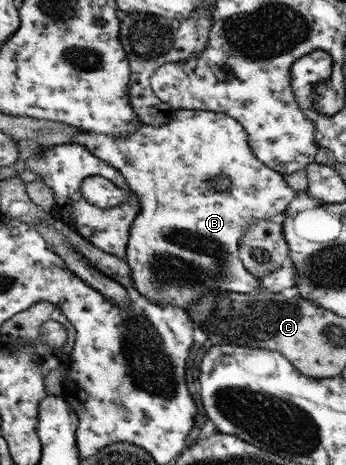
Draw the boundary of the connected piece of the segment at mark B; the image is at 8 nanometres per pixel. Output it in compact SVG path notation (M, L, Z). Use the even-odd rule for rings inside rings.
M179 110L175 111L174 118L170 118L170 122L162 123L162 126L151 126L144 124L143 128L138 130L136 134L130 134L128 138L116 138L116 136L108 136L106 134L96 134L87 131L78 132L78 136L70 143L75 143L86 147L96 159L104 161L104 163L116 167L119 173L126 178L126 183L132 191L137 192L140 197L139 214L135 218L130 230L130 240L127 242L127 256L125 262L131 268L131 279L133 280L133 288L131 291L135 293L147 295L151 299L152 304L164 306L170 304L172 306L183 308L184 310L191 308L197 300L207 292L213 290L226 290L240 294L248 294L260 292L262 279L248 271L244 266L243 260L239 256L239 245L242 243L244 229L252 224L254 220L268 220L274 218L277 214L282 213L292 201L295 200L296 191L287 182L285 175L280 171L268 168L267 164L256 159L255 152L252 151L250 138L246 128L238 120L231 118L231 115L212 112L208 110ZM214 177L228 177L230 181L230 189L228 191L216 191L214 188Z

